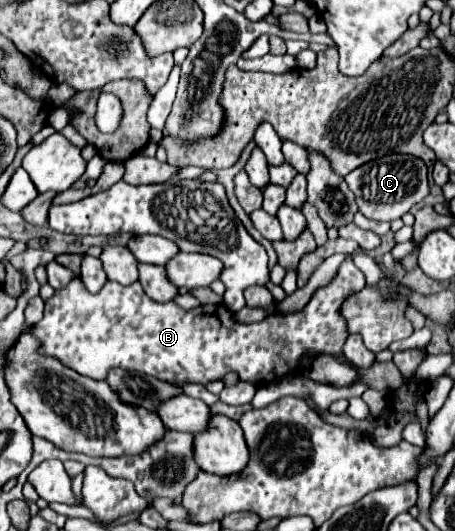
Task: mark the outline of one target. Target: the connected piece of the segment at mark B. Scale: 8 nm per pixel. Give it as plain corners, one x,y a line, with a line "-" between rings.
346,258
338,270
338,276
326,288
320,288
302,312
294,314
274,312
258,324
236,324
232,320
232,312
222,306
218,306
214,314
204,314
202,308
184,312
174,302
158,304
144,294
140,282
124,288
118,282
106,282
100,294
90,294
86,286
80,282
80,278
76,278
66,288
56,290
56,294
46,302
42,322
38,322
32,328
24,326
24,332
32,332
42,340
40,348
42,354
50,354
58,358
62,364
74,368
78,374
90,376
94,380
104,380
110,368
124,368
132,372
150,374
160,380
208,384
210,380
224,378
228,372
234,370
240,374
240,380
262,384
296,370
306,354
340,354
348,338
340,306
350,294
362,290
365,285
364,274
354,266
354,262
350,262
350,258

